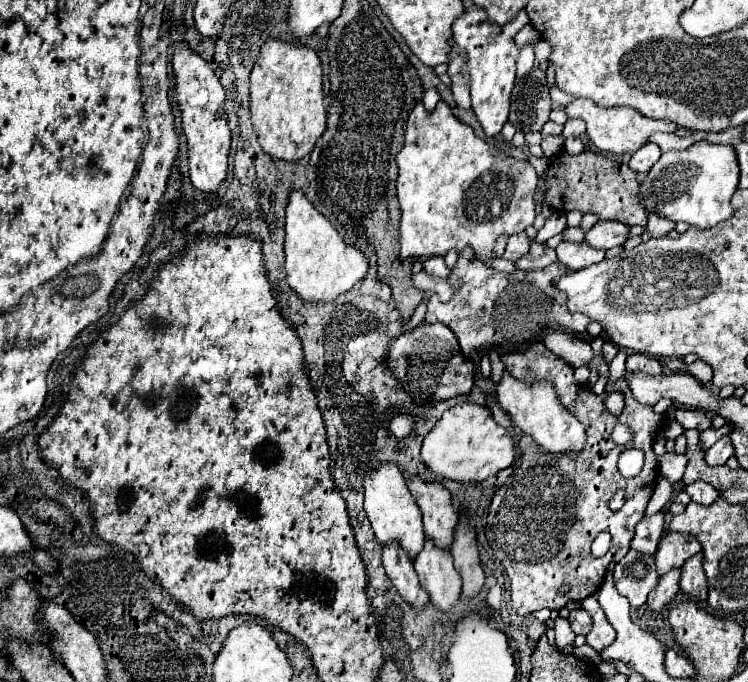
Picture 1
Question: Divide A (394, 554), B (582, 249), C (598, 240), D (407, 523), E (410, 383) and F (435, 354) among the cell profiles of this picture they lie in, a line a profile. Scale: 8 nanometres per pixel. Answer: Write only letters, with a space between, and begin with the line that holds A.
A
B
C
D
E F

